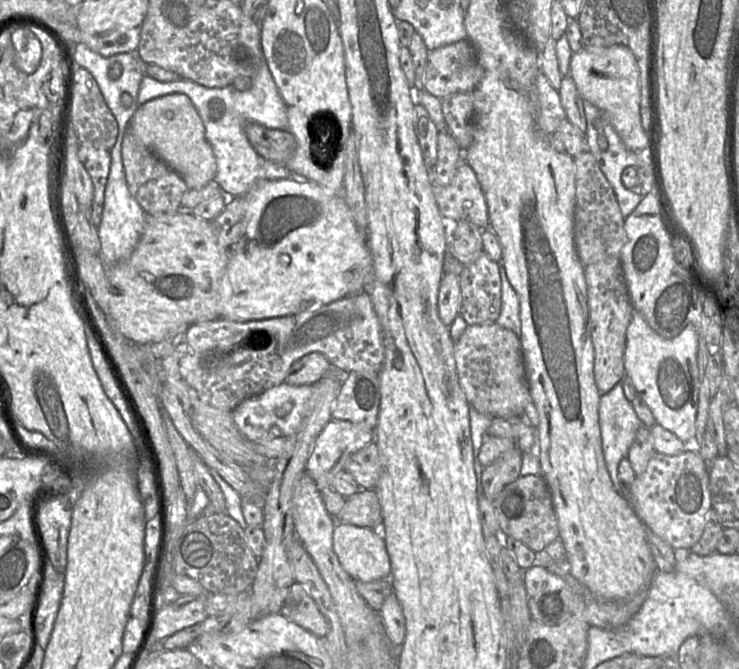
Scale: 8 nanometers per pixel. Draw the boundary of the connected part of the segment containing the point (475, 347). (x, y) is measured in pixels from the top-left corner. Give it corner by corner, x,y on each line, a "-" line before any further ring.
496,322
468,325
454,344
459,385
470,407
493,418
524,413
529,383
519,335

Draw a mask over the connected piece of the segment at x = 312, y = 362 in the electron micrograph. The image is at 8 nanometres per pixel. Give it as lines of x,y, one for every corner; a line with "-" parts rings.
313,352
293,363
284,382
292,386
314,385
331,369
329,360
323,354

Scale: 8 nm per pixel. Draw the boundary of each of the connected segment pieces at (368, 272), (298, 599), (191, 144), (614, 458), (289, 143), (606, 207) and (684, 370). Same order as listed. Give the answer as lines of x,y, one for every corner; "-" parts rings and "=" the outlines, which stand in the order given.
259,179
245,197
244,234
228,248
228,263
221,279
220,318
247,322
294,315
370,288
375,274
366,235
357,227
342,194
331,194
313,181
=
294,582
285,598
280,613
317,637
325,638
328,623
315,601
298,582
=
181,93
164,95
138,106
130,129
135,138
170,168
178,172
188,189
199,189
214,180
217,164
213,149
206,139
204,124
188,96
=
617,383
609,392
600,396
598,416
605,464
615,490
625,497
625,492
620,489
618,481
618,465
623,458
627,458
636,432
643,424
634,410
632,402
625,397
622,383
=
249,122
245,133
258,156
265,161
286,166
295,153
295,138
287,130
269,129
=
585,150
574,158
574,162
576,171
574,239
579,258
586,266
609,257
620,257
626,241
625,218
615,192
590,151
=
634,310
626,331
625,375
631,378
637,393
651,410
656,423
677,436
684,443
685,451
699,451
695,439
700,388
697,351
698,334
693,325
687,325
674,338
664,338

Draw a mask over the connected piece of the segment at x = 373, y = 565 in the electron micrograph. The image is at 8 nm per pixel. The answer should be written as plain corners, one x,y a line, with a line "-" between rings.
337,523
333,533
333,549
343,569
360,582
390,579
391,564
382,533
366,527

